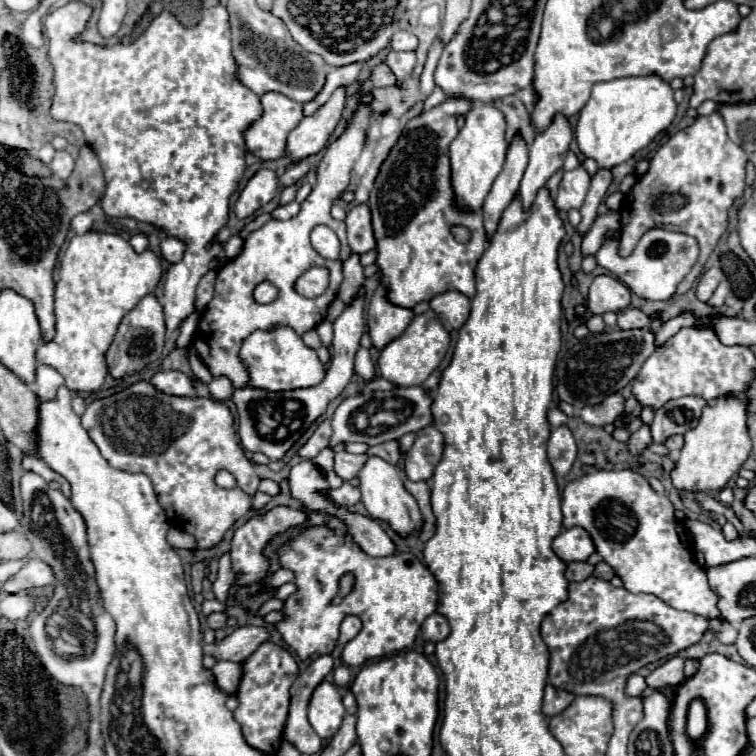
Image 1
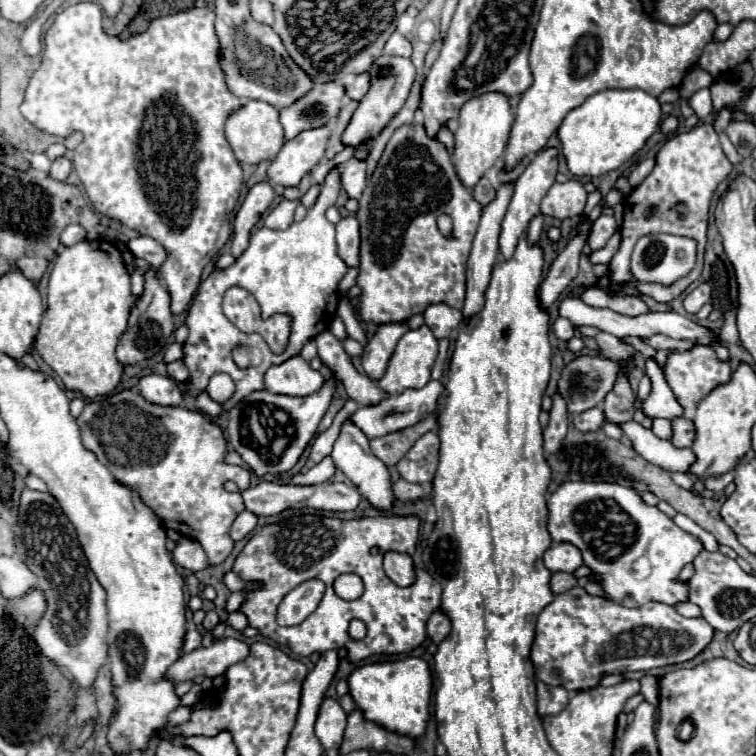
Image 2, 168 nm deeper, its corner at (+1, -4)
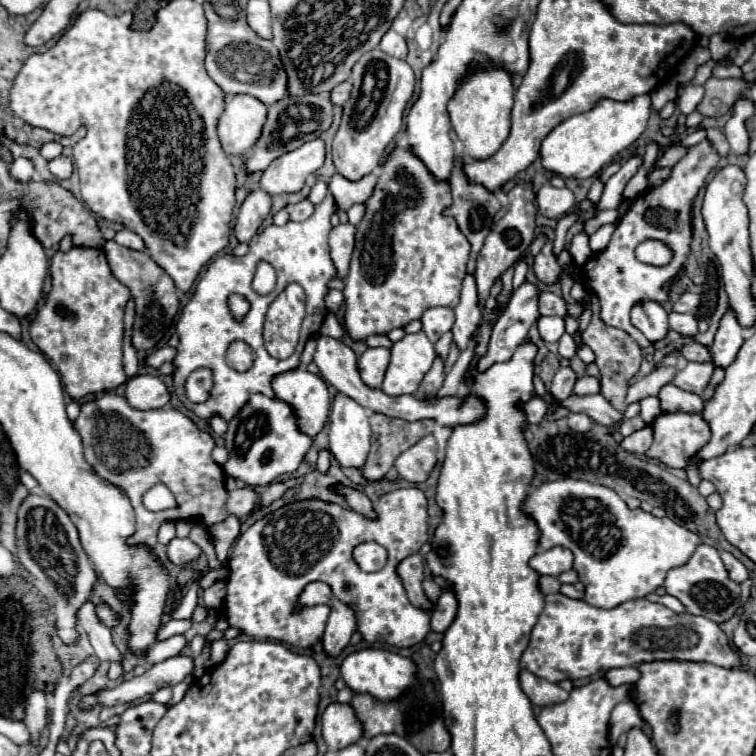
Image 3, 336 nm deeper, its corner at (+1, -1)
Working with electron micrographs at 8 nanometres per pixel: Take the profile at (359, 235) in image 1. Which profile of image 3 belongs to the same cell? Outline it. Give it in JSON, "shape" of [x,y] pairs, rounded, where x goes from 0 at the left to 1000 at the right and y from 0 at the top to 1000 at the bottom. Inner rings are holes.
{"shape":[[[464,295],[446,298],[435,308],[435,329],[438,329],[438,345],[446,356],[446,364],[456,369],[456,361],[462,361],[462,340],[467,335],[470,324],[470,300]]]}

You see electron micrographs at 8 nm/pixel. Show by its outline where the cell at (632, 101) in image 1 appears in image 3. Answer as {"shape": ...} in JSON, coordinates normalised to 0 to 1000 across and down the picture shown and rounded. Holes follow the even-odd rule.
{"shape":[[[858,126],[840,128],[837,134],[829,136],[795,131],[787,144],[747,157],[718,184],[713,197],[716,216],[724,226],[742,231],[747,237],[779,237],[790,231],[800,218],[806,218],[819,200],[829,197],[853,173],[858,149],[861,149]]]}

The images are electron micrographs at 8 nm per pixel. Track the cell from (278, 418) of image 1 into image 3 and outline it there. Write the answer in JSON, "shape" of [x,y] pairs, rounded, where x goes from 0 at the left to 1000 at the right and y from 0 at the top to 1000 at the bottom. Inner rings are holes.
{"shape":[[[340,520],[313,546],[313,552],[303,557],[303,567],[298,573],[298,594],[303,597],[303,607],[295,612],[295,623],[300,631],[316,634],[329,644],[356,642],[369,628],[388,626],[396,618],[411,591],[411,583],[411,578],[403,578],[393,567],[388,541],[382,541],[382,536]]]}

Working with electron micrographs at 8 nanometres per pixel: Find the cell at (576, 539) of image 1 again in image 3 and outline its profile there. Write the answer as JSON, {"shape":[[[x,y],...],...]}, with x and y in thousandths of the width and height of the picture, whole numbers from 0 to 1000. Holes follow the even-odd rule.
{"shape":[[[731,724],[724,729],[710,729],[702,737],[700,750],[705,755],[710,755],[713,761],[737,763],[737,761],[758,753],[758,731],[753,731],[753,726],[747,726],[747,724]]]}

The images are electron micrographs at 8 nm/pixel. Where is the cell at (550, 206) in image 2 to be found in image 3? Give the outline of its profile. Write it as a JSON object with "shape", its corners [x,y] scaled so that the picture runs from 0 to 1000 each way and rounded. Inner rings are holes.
{"shape":[[[718,245],[710,253],[708,266],[710,266],[710,276],[726,290],[739,290],[761,274],[761,261],[750,247],[734,250],[729,245]]]}

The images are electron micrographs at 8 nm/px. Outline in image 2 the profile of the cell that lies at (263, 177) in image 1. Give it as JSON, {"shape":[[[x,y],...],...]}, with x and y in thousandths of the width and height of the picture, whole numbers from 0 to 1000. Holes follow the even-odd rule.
{"shape":[[[343,241],[327,254],[327,259],[308,291],[306,336],[311,341],[316,341],[329,324],[329,310],[332,310],[335,299],[343,294],[345,283],[358,272],[361,262],[364,262],[364,251],[356,241]]]}

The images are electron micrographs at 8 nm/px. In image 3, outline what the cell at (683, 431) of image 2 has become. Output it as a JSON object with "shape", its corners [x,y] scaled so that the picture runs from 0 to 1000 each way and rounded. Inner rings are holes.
{"shape":[[[874,546],[872,552],[866,552],[861,565],[864,565],[864,589],[858,591],[853,604],[880,612],[888,620],[906,620],[911,607],[919,604],[922,597],[940,581],[938,560],[927,552],[927,546]]]}

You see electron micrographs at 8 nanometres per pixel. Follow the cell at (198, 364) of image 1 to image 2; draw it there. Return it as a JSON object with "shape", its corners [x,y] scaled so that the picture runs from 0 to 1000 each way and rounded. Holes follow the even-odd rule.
{"shape":[[[263,519],[263,521],[258,524],[258,537],[261,537],[261,542],[266,542],[266,545],[271,545],[271,548],[276,548],[276,550],[287,550],[287,548],[292,545],[292,534],[282,532],[282,529],[274,524],[274,519]]]}

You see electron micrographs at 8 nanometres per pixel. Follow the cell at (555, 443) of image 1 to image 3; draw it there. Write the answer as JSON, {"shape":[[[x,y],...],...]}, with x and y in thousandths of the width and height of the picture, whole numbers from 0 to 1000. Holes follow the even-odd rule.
{"shape":[[[742,485],[734,499],[731,499],[731,507],[729,507],[729,515],[726,520],[731,520],[731,525],[737,525],[739,530],[753,525],[758,520],[758,509],[763,504],[763,496],[755,485]]]}

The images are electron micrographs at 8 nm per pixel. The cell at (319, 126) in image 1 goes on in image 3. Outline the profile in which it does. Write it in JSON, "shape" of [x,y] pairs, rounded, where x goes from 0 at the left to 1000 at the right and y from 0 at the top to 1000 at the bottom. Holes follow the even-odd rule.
{"shape":[[[425,184],[409,187],[385,202],[372,205],[345,231],[345,250],[356,258],[393,255],[401,250],[403,237],[419,229],[430,213],[430,189]]]}

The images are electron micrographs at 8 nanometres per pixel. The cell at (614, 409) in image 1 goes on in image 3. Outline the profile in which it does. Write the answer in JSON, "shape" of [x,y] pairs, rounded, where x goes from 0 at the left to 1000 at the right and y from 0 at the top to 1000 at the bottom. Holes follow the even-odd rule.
{"shape":[[[755,546],[750,552],[750,560],[753,560],[753,567],[758,567],[761,573],[776,573],[784,565],[784,557],[771,546]]]}

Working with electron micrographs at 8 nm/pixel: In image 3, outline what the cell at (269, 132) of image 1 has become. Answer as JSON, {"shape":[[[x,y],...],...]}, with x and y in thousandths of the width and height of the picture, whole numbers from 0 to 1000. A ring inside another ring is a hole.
{"shape":[[[300,126],[287,179],[300,205],[324,205],[345,179],[353,142],[329,126]]]}

